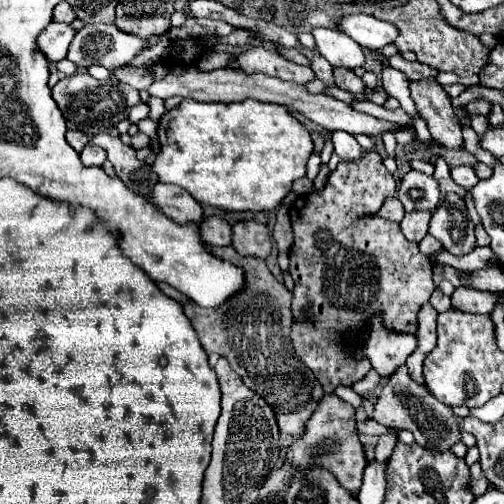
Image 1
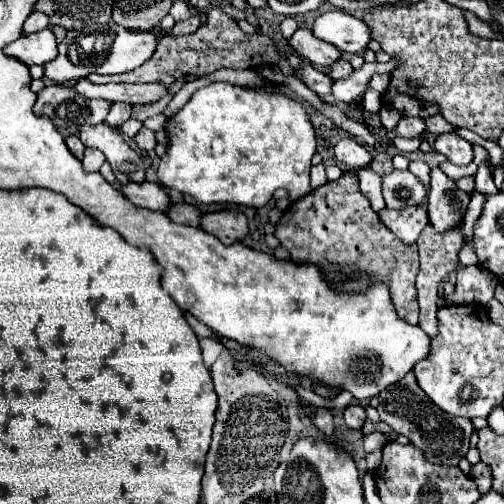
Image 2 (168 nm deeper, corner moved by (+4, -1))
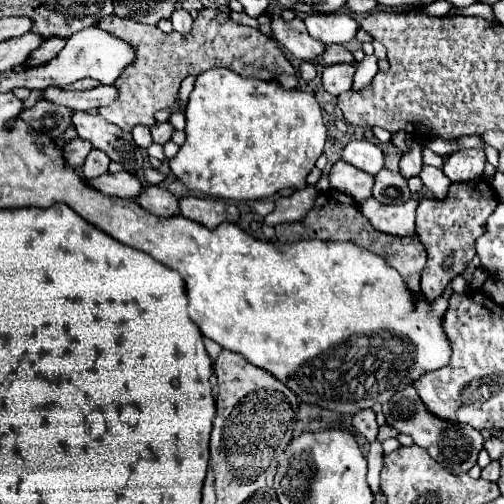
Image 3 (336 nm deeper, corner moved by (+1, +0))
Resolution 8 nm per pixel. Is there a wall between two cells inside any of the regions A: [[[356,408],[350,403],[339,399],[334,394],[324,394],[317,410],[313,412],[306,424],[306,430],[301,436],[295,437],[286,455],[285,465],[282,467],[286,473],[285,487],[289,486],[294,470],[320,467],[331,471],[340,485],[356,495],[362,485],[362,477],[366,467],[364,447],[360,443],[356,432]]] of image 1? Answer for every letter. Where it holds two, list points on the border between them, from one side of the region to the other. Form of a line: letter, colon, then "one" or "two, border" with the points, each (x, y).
A: one

